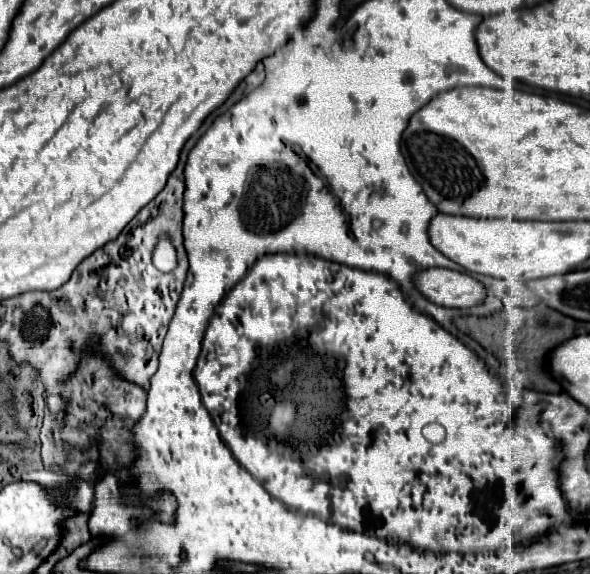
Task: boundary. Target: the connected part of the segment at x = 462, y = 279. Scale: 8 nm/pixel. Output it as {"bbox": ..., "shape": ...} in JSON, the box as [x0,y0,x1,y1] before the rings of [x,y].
{"bbox":[415,268,491,308],"shape":[[[449,268],[421,270],[415,276],[415,286],[431,302],[445,308],[471,308],[485,304],[491,292],[473,276]]]}

